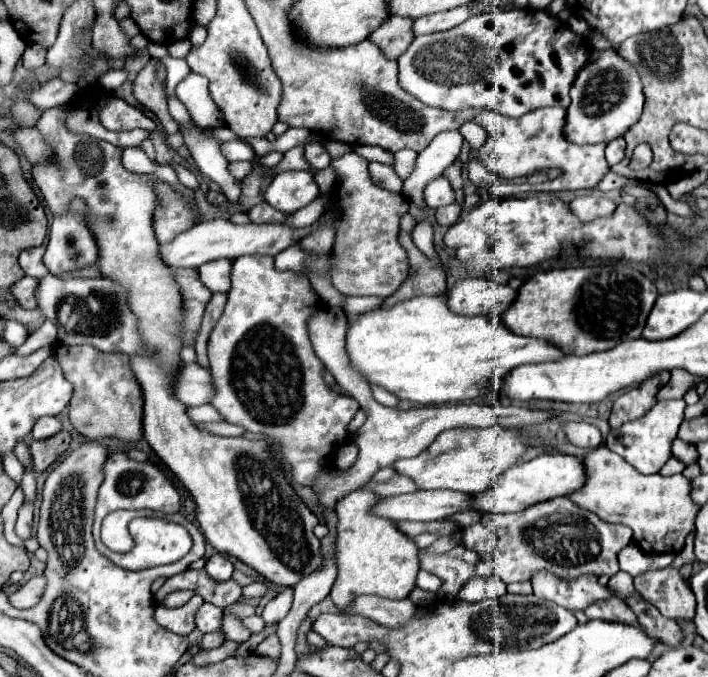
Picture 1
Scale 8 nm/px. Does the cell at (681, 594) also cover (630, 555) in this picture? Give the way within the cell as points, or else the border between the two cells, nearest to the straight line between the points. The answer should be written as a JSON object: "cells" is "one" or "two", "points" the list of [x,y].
{"cells":"two","points":[[634,577],[642,576],[643,574],[646,574],[650,571],[662,570],[663,568],[666,568],[667,566],[671,565]]}

